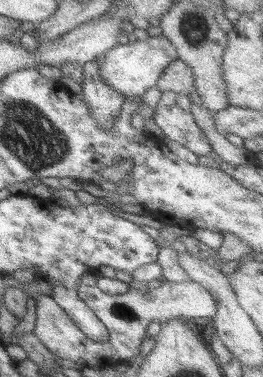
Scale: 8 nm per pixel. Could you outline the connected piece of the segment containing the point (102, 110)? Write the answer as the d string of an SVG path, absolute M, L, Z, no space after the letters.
M86 61L81 65L82 80L80 92L86 103L90 116L98 127L110 129L114 117L118 117L119 110L125 97L102 82L98 76L97 61Z

